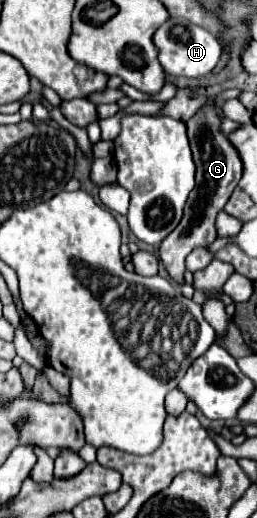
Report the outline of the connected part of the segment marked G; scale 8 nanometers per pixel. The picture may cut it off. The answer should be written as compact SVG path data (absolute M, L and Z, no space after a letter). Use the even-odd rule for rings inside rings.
M203 109L197 113L193 119L187 121L187 135L191 141L191 151L193 151L193 161L197 165L197 175L195 175L195 187L189 193L189 199L185 203L183 219L181 223L163 239L159 245L159 257L173 281L179 285L185 283L185 259L187 255L197 249L197 247L207 247L209 243L215 241L215 219L217 213L223 209L225 201L237 187L241 179L241 159L237 157L237 151L233 151L233 145L229 145L227 135L219 131L219 119L213 113L213 109Z

